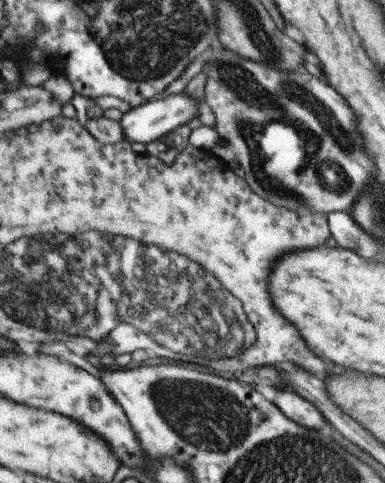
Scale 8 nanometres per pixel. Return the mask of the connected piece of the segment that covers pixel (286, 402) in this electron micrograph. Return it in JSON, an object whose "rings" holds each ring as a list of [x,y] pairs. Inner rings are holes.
{"rings":[[[287,387],[276,390],[275,404],[301,426],[320,431],[329,423],[312,402]]]}

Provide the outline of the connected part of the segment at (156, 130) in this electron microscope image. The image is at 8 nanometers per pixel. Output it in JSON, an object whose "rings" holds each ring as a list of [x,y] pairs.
{"rings":[[[181,92],[127,111],[120,123],[127,140],[148,145],[207,110],[205,101],[199,103],[188,93]]]}

